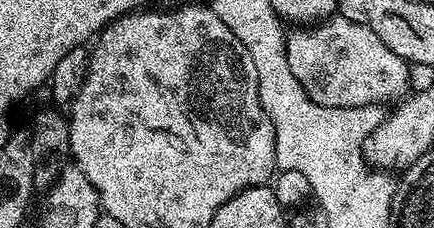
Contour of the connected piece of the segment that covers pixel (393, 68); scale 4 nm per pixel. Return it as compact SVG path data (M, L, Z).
M334 16L309 28L291 30L284 38L288 68L313 102L332 108L360 108L387 104L407 93L411 67L370 28Z

